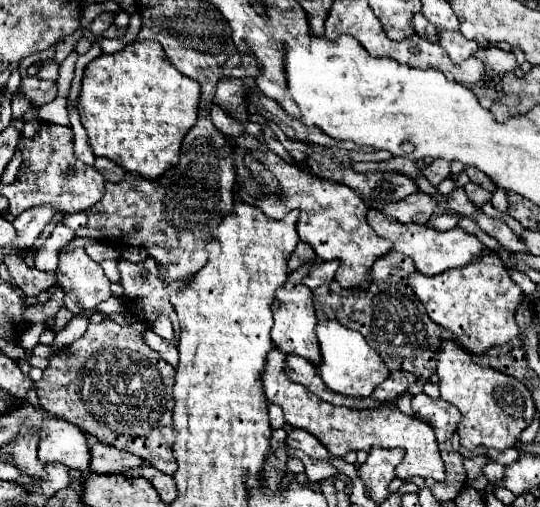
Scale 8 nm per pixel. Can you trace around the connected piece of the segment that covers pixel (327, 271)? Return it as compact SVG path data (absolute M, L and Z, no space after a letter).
M321 261L315 267L311 267L311 273L307 273L307 277L303 277L303 283L313 291L321 283L333 281L333 275L335 275L337 267L339 267L339 263L335 263L335 261L327 261L327 263Z

